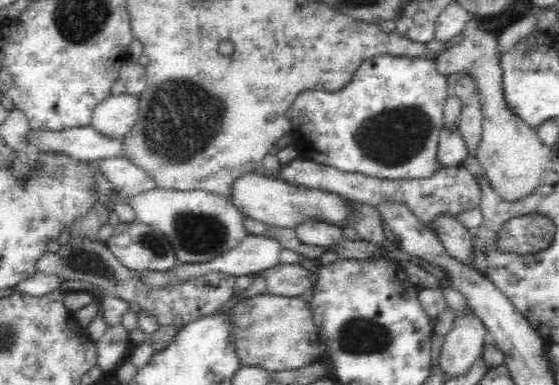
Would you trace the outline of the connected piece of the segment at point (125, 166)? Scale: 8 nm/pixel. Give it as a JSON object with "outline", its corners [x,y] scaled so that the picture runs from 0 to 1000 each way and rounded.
{"outline":[[[222,408],[179,413],[174,426],[188,465],[199,470],[208,491],[216,494],[216,501],[231,504],[231,514],[247,501],[284,488],[279,486],[275,465],[256,439],[249,439]]]}

